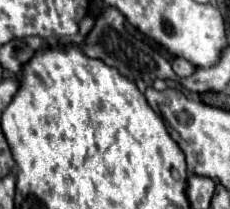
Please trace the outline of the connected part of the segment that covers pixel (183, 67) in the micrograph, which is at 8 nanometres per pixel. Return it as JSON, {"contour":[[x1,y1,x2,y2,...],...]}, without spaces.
{"contour":[[175,59,175,61,173,61,173,71,175,71,175,75,177,75,179,79,185,79,185,77,193,75,195,65,191,65,187,59]]}

